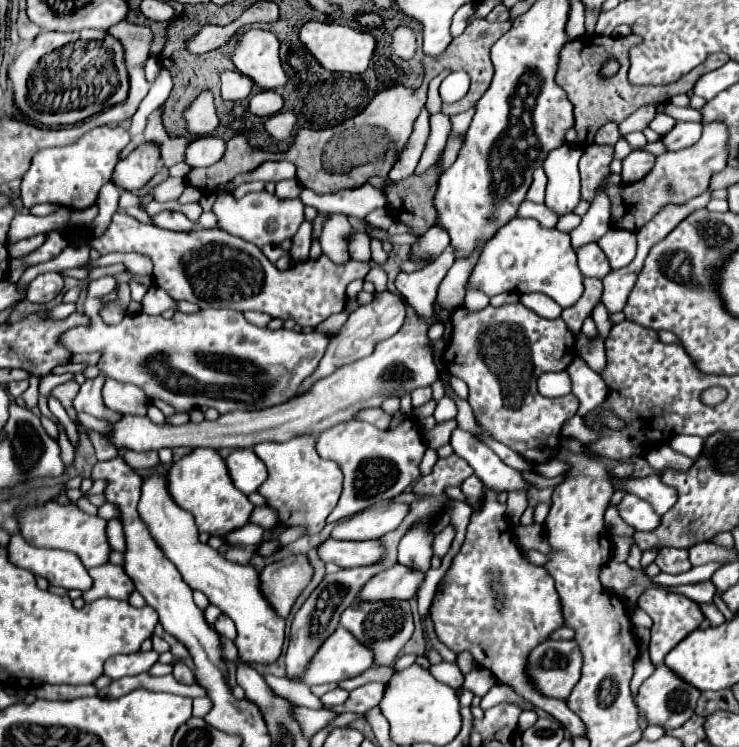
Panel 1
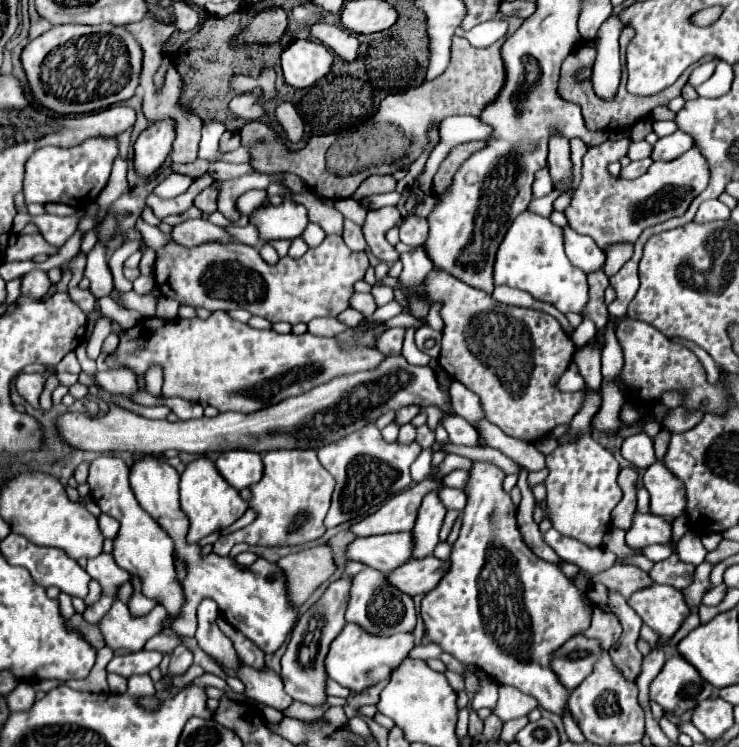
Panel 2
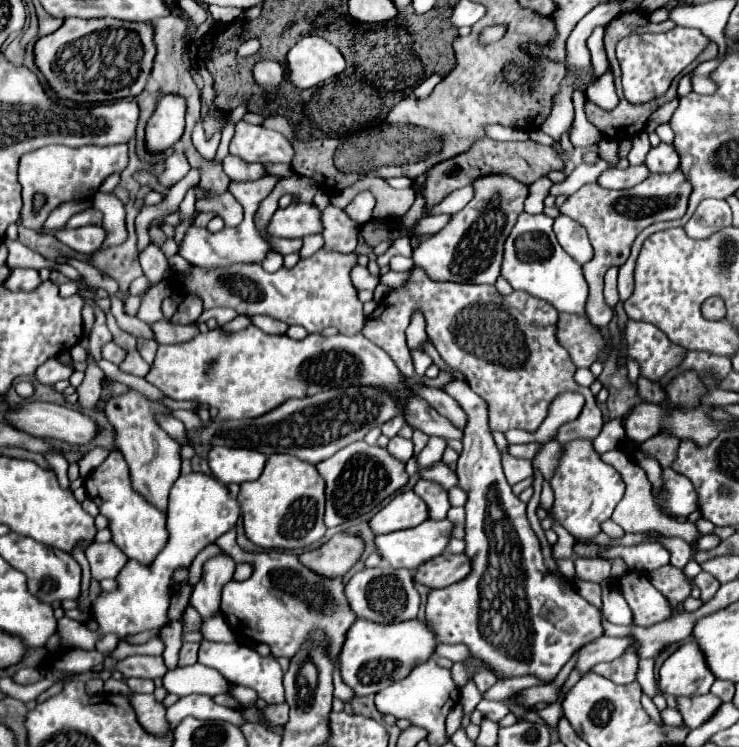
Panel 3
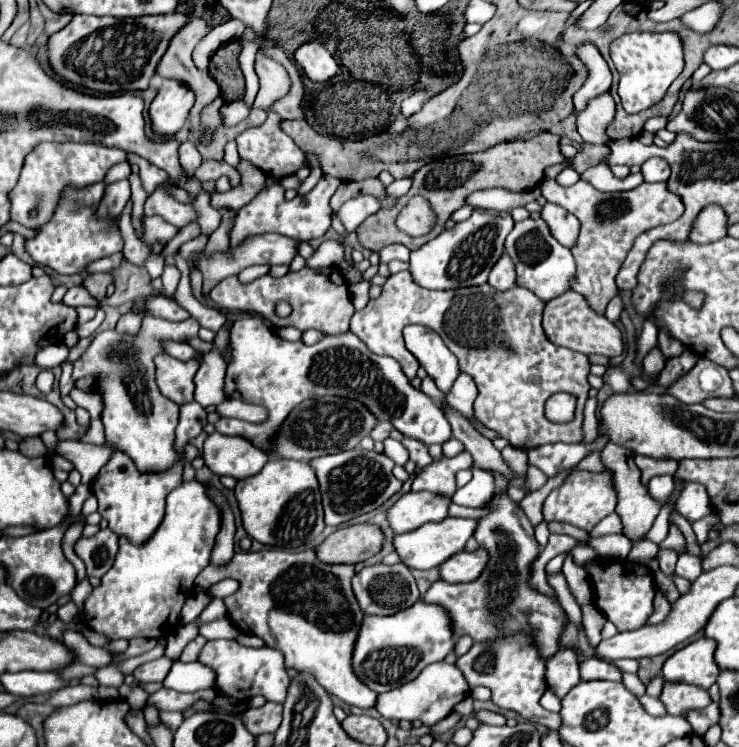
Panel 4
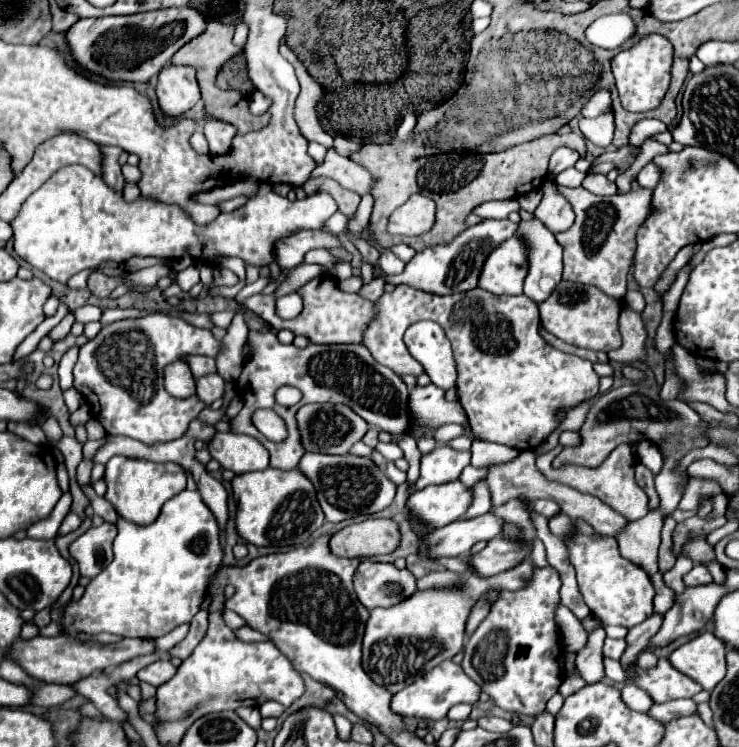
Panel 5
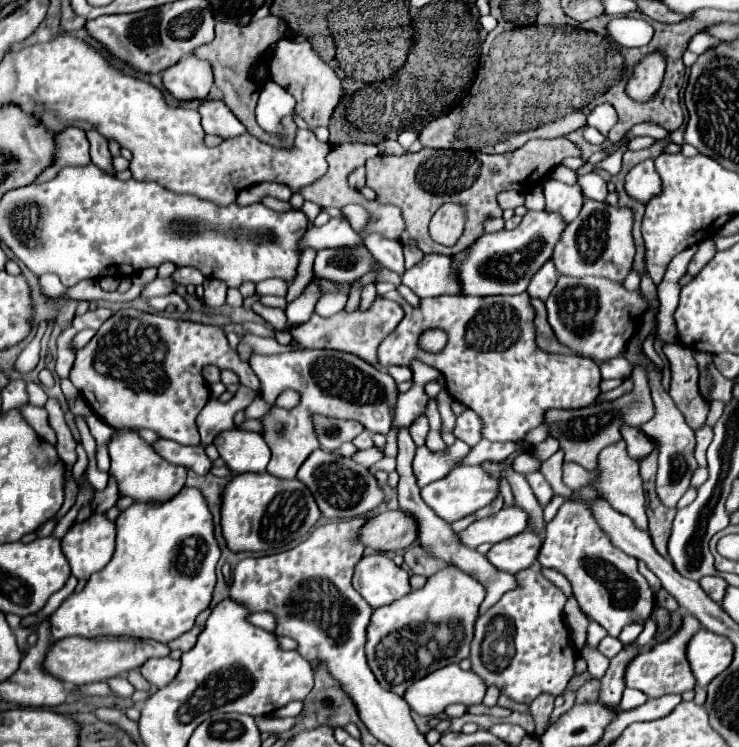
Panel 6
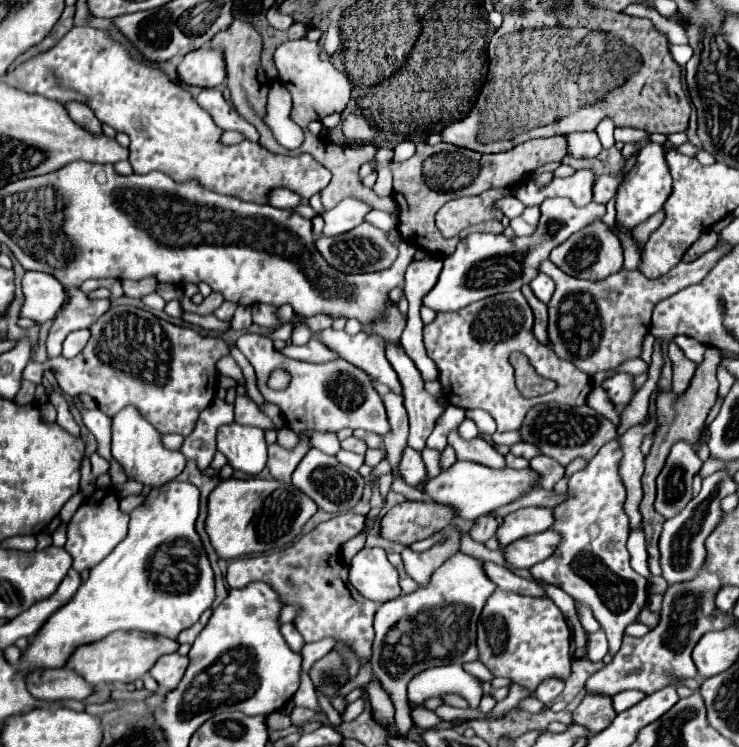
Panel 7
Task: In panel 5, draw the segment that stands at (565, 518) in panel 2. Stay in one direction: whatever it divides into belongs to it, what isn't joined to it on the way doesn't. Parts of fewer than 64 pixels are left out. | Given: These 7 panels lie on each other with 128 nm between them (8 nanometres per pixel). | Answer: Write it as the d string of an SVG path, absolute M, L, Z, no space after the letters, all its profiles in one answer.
M536 500L536 502L534 502L534 508L536 508L536 512L540 512L542 516L546 516L548 520L562 512L560 506L558 506L556 502L552 502L552 500Z

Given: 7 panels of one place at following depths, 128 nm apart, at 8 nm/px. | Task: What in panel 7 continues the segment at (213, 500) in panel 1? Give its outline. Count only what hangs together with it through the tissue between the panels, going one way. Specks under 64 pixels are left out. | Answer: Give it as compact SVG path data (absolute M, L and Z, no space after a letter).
M172 480L172 482L168 482L168 484L162 486L162 488L154 488L154 490L146 496L146 500L144 500L138 508L134 508L134 510L130 512L130 524L128 524L128 534L126 534L126 538L112 550L112 554L110 554L108 558L104 558L98 566L94 566L94 568L90 570L88 580L78 588L76 596L74 596L64 608L56 610L56 612L44 622L44 628L40 628L40 634L36 634L36 636L30 640L30 646L28 646L28 650L24 652L24 656L22 656L20 670L26 674L28 670L34 670L34 668L64 668L64 666L66 666L64 662L68 660L68 656L74 652L76 646L96 642L96 640L100 640L100 638L104 638L104 636L108 636L108 634L112 634L112 632L116 632L116 630L138 630L138 632L168 636L170 640L176 640L176 636L178 636L182 630L190 628L190 626L200 618L200 614L212 606L212 602L214 602L214 598L216 598L216 596L214 596L214 572L212 572L212 568L210 568L210 560L208 560L208 554L206 554L206 550L204 550L204 544L202 544L202 540L200 540L200 536L198 536L198 532L196 532L196 518L198 518L198 514L200 514L200 490L198 490L194 484Z

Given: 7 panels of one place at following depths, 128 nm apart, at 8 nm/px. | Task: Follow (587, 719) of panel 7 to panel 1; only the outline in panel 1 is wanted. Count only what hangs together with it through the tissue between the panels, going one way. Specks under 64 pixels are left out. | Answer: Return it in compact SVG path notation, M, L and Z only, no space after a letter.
M662 548L656 556L656 564L666 574L682 574L692 568L688 562L688 550L682 548Z

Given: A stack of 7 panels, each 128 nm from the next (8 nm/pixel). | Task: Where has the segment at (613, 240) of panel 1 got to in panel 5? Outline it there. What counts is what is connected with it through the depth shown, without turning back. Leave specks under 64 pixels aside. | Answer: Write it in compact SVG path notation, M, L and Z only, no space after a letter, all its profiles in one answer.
M622 300L620 304L620 334L624 338L622 348L612 350L608 356L612 362L632 362L632 360L644 360L646 350L644 350L644 340L646 340L646 330L642 324L640 314L636 314L634 310L630 310L630 306L626 304L626 300Z

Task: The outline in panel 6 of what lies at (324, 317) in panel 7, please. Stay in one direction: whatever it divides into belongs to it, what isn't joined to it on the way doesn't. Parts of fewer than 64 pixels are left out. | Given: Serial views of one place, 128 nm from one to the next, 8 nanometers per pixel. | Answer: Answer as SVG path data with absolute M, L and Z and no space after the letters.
M344 282L344 284L340 284L340 290L324 294L316 304L316 312L320 312L320 316L332 316L332 314L340 312L348 300L348 288L350 288L350 284Z

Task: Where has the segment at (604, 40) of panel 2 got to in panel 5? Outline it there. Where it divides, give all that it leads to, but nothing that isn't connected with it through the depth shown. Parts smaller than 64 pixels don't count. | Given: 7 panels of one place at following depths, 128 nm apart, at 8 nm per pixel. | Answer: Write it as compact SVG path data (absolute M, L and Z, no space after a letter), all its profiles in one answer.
M608 110L596 118L580 118L578 126L586 140L606 148L612 144L612 136L614 136L614 112Z

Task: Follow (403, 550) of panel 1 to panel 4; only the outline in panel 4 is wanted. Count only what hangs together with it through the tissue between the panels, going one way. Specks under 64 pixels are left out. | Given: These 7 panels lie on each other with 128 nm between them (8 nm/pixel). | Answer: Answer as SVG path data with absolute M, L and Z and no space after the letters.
M462 450L454 458L442 458L438 462L432 462L424 468L424 472L416 474L412 482L412 490L428 490L436 492L440 496L452 496L456 492L454 474L458 470L466 470L472 466L472 456L468 456L468 450Z

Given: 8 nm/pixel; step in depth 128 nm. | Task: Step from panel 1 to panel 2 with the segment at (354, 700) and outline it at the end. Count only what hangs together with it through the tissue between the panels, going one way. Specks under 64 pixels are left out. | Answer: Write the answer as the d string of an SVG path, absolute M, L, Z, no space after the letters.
M292 702L290 708L286 710L286 716L290 718L320 718L328 710L328 704L304 704L304 702Z

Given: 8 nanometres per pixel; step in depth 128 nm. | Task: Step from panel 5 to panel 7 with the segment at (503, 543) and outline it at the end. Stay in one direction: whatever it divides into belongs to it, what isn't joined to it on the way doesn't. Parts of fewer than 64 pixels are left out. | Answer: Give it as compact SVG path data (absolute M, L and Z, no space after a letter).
M548 530L536 536L524 536L524 540L514 540L512 544L502 546L500 550L510 568L532 568L534 564L546 560L554 552L558 542L560 536Z

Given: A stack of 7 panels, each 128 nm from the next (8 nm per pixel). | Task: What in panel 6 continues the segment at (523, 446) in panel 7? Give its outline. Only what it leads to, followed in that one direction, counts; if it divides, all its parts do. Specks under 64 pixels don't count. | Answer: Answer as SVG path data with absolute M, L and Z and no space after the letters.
M546 438L542 444L538 444L538 446L534 446L534 454L538 454L538 458L540 460L546 460L546 458L550 458L556 450L560 448L560 444L558 444L558 440L556 438Z

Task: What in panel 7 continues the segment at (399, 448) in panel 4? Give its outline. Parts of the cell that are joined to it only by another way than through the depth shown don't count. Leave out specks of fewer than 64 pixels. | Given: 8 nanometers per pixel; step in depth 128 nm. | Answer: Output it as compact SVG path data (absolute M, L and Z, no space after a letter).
M340 450L340 452L336 454L336 458L340 458L340 462L342 462L344 466L350 466L352 470L358 470L358 468L364 464L364 456L354 454L354 452L346 452L346 450Z

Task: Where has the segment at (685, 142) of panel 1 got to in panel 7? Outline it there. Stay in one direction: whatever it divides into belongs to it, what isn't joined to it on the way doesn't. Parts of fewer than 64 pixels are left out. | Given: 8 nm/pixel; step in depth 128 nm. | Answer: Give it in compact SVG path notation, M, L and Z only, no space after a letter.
M650 142L638 152L634 168L624 176L618 192L616 192L616 220L626 228L634 228L644 222L648 216L656 214L666 198L672 192L672 178L664 160L664 148L660 144Z

